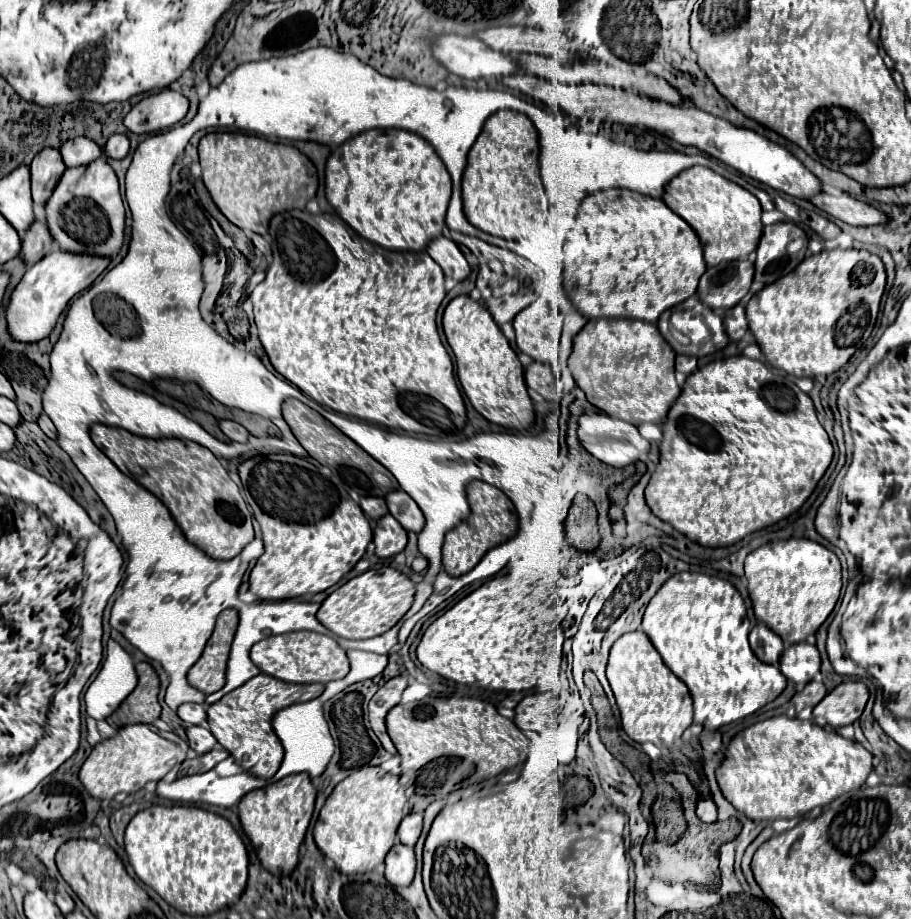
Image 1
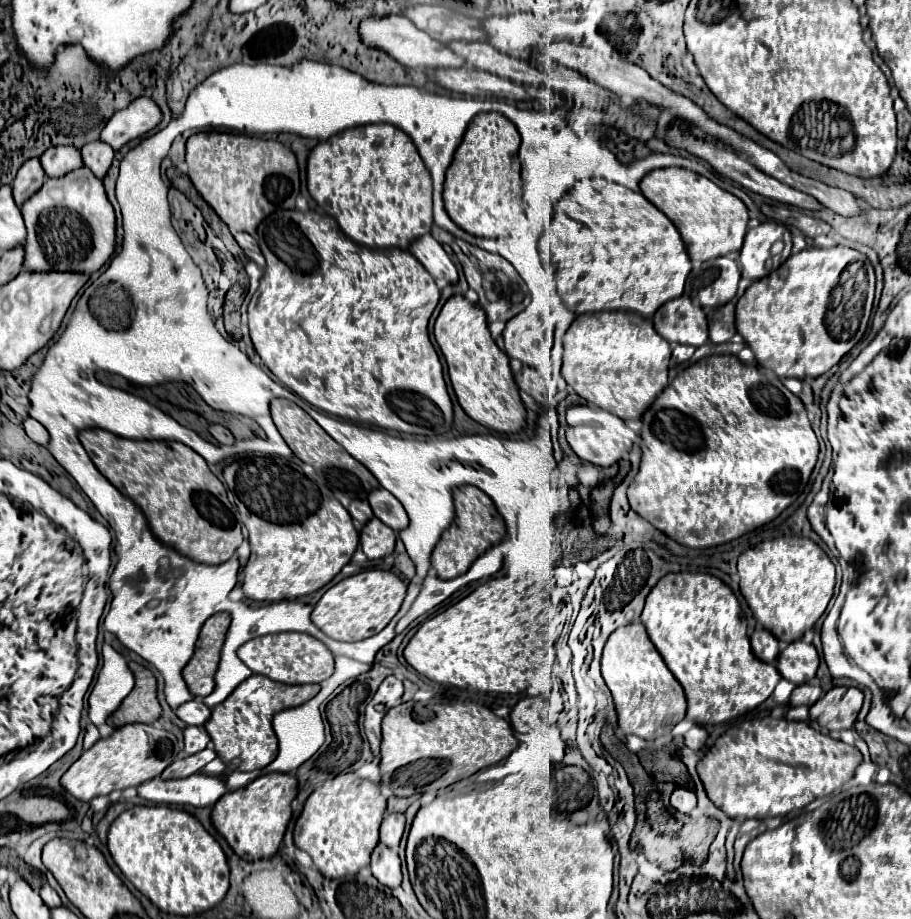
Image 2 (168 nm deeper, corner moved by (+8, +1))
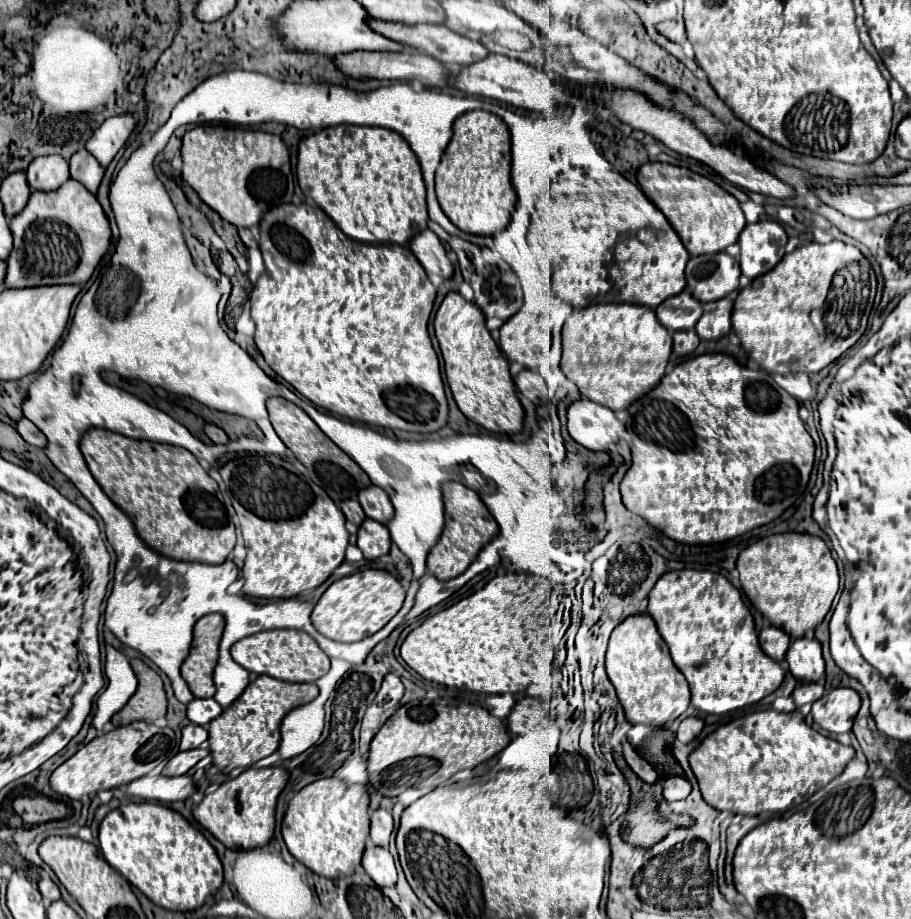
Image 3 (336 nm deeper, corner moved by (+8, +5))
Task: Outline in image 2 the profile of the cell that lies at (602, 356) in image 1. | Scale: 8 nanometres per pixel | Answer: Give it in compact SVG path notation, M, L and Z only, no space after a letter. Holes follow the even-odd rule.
M601 311L579 315L567 329L563 337L563 347L565 347L561 367L563 379L575 389L579 397L625 421L641 419L641 415L649 409L649 405L653 405L657 395L669 385L667 367L671 359L671 345L661 335L657 335L657 331L651 325L651 319L641 317L637 313Z

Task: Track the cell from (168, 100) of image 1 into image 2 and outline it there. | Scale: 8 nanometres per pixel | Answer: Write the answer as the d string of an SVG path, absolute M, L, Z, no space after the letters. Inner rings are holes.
M137 97L127 109L117 111L101 131L101 141L119 151L125 143L143 137L163 121L161 107L151 97Z

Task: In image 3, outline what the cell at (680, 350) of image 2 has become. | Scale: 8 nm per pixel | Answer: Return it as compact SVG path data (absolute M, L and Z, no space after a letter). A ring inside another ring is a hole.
M689 329L685 333L673 333L673 353L683 357L683 355L689 355L697 349L699 345L699 337L695 333L695 329Z

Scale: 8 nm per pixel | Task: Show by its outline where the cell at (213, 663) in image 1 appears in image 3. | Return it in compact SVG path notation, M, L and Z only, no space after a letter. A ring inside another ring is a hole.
M205 615L193 627L191 653L183 661L181 675L195 697L213 697L213 669L217 665L217 649L223 635L223 615Z

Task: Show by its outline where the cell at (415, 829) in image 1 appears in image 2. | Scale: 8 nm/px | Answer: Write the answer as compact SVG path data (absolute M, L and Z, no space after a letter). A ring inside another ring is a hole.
M391 813L381 823L381 843L389 845L391 849L397 849L401 843L405 831L405 815L403 813Z

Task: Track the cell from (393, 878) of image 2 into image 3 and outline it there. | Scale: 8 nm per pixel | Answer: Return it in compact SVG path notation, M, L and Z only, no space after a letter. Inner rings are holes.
M367 845L361 865L379 887L391 887L397 883L397 869L387 849L381 849L377 845Z

